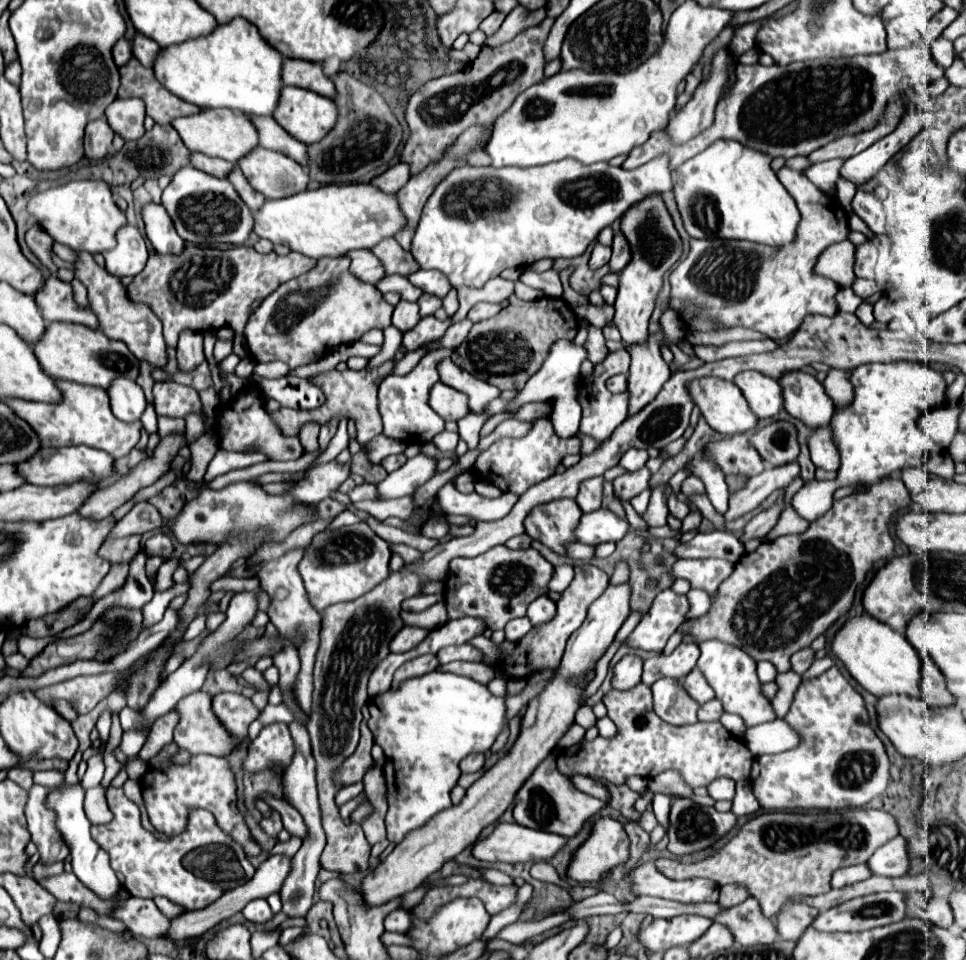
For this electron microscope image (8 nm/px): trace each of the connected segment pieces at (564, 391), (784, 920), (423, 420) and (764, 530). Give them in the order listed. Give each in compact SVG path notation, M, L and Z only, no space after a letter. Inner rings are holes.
M558 340L542 368L532 376L532 380L526 382L526 386L514 396L514 400L506 406L508 414L516 414L524 404L540 402L540 400L552 400L552 414L550 416L555 433L560 438L572 438L580 432L582 409L577 401L576 384L580 380L580 364L586 360L584 346L572 346L570 340Z
M794 904L786 906L782 914L778 916L778 934L782 940L798 940L804 930L812 924L812 920L818 916L816 908L804 906L804 904Z
M450 350L430 352L406 376L396 376L394 374L394 376L388 376L380 384L380 390L378 390L380 414L382 414L382 420L384 420L384 434L388 438L396 438L404 444L426 444L436 434L440 434L444 430L444 420L428 404L428 394L432 386L439 381L436 364L450 354L452 354Z
M780 498L780 500L776 502L776 506L772 506L772 508L768 508L768 510L760 512L758 516L754 516L754 518L742 528L740 542L746 544L746 542L752 540L752 538L764 538L764 536L774 528L774 524L776 524L782 508L784 508L784 498Z

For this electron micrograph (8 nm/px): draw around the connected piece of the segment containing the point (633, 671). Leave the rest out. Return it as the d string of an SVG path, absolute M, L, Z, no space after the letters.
M624 656L614 668L612 688L616 690L634 688L640 682L640 674L642 674L642 660L638 656Z

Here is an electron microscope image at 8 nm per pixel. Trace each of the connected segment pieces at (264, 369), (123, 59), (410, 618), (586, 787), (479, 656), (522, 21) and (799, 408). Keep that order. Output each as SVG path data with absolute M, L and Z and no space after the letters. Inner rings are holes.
M272 362L272 364L256 364L254 374L264 376L264 378L280 378L280 376L286 376L288 370L290 370L288 364L284 364L284 362Z
M120 38L114 46L112 46L112 58L116 62L116 66L124 66L130 58L132 58L132 50L130 50L130 42L126 38Z
M442 602L434 604L432 608L424 610L424 612L400 612L400 618L404 624L408 626L418 626L418 628L426 628L426 630L434 630L436 626L440 628L446 620L448 620L448 614L446 614L446 606Z
M574 776L572 782L582 792L586 792L586 794L590 794L594 798L600 798L604 802L610 802L610 792L608 792L608 788L600 780L594 780L594 778L588 778L588 776Z
M462 644L462 646L448 646L448 648L442 648L438 652L438 660L440 664L448 664L448 662L454 662L454 660L462 660L462 662L484 662L484 654L470 646L470 644Z
M516 6L516 8L506 16L506 20L502 22L502 28L500 28L496 34L492 34L490 38L486 38L484 46L490 46L490 48L502 46L502 44L510 42L510 40L512 40L516 34L520 34L522 30L526 30L526 28L530 28L530 26L538 26L544 18L546 18L546 10L544 10L544 8L530 12L530 10L526 10L526 8Z
M802 370L786 372L778 382L784 388L784 410L790 416L802 420L812 430L832 420L834 404L812 374Z

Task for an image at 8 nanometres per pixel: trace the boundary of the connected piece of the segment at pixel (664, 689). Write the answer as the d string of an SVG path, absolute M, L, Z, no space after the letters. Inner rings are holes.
M660 678L652 686L652 702L654 702L654 712L668 724L674 726L684 726L684 724L694 724L696 712L698 712L698 702L688 696L688 692L678 684L674 678Z

